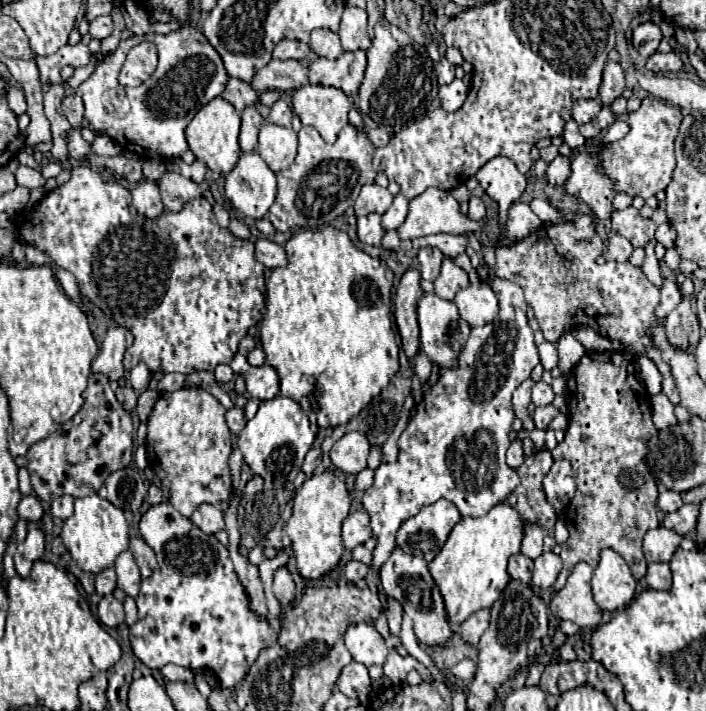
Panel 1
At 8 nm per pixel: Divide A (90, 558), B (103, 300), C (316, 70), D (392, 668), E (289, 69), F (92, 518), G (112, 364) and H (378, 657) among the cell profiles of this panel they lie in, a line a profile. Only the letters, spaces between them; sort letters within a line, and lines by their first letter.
A F
B
C
D
E
G
H

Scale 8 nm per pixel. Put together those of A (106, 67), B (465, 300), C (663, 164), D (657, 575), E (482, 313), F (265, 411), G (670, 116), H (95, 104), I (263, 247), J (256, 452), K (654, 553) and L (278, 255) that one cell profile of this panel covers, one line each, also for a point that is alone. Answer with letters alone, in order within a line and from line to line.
A H
B E
C G
D
F J
I L
K

